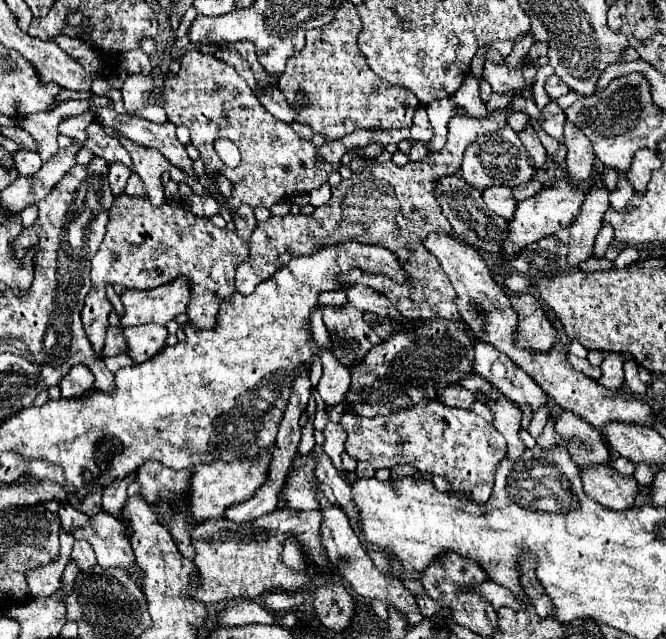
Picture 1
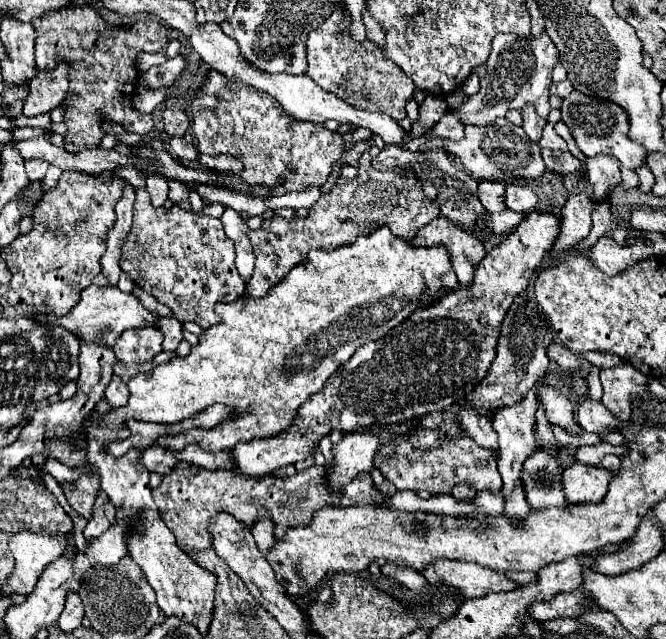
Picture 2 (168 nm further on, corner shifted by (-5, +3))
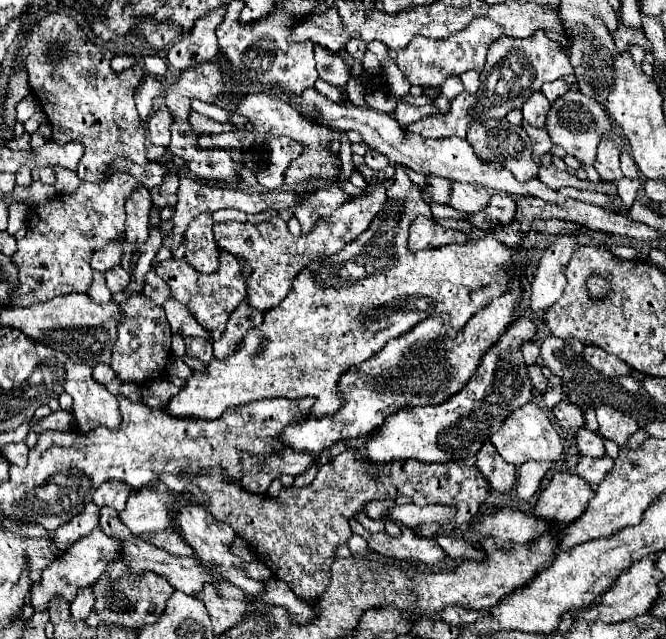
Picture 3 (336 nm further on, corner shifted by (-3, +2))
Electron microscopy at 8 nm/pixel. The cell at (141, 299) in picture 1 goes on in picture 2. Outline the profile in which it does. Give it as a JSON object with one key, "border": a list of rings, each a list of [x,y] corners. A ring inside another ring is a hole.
{"border":[[[91,284],[89,288],[85,288],[81,292],[81,300],[77,302],[77,306],[73,306],[73,310],[69,314],[65,314],[61,318],[57,318],[53,314],[33,314],[33,320],[41,322],[43,326],[63,326],[65,330],[77,334],[81,344],[97,342],[97,344],[105,344],[107,348],[113,348],[113,344],[119,340],[121,332],[125,332],[129,328],[143,328],[147,324],[157,326],[159,316],[145,310],[133,294],[125,294],[117,286],[115,288],[97,288]]]}

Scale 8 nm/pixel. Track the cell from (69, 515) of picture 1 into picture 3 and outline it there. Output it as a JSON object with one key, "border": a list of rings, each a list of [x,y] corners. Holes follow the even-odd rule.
{"border":[[[92,585],[84,587],[70,605],[71,621],[83,621],[91,613],[94,603]]]}

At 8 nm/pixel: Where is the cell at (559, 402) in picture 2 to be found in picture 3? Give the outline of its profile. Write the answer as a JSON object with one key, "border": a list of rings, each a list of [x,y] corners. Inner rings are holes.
{"border":[[[579,429],[577,431],[577,445],[579,451],[587,457],[601,457],[605,455],[605,447],[603,447],[603,437],[599,433],[593,433],[589,429]]]}

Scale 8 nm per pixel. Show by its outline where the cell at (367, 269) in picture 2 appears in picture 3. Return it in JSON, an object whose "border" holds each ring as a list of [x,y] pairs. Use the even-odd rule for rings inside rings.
{"border":[[[399,165],[395,169],[395,177],[393,177],[393,187],[387,189],[387,205],[383,205],[383,209],[379,211],[379,217],[375,217],[375,221],[371,223],[371,227],[367,231],[363,231],[363,235],[359,235],[355,241],[351,241],[349,245],[345,245],[339,253],[331,255],[331,257],[325,257],[325,259],[317,259],[313,263],[309,263],[295,279],[293,279],[293,287],[289,291],[289,295],[273,309],[269,309],[267,313],[263,313],[263,323],[259,327],[253,327],[245,333],[245,337],[239,341],[237,349],[227,355],[225,359],[211,359],[203,371],[193,371],[193,375],[189,379],[185,379],[185,385],[179,389],[179,393],[175,397],[171,397],[169,401],[165,401],[165,407],[171,411],[171,415],[177,415],[177,417],[193,417],[193,419],[215,419],[219,417],[227,407],[233,407],[233,405],[245,405],[249,401],[257,401],[257,399],[273,399],[273,397],[285,397],[285,399],[303,399],[303,397],[311,397],[315,399],[313,403],[313,417],[323,417],[323,415],[333,415],[339,407],[341,407],[341,395],[337,393],[337,379],[341,377],[341,373],[345,373],[351,365],[359,365],[363,363],[365,359],[369,359],[377,349],[381,349],[389,339],[393,337],[399,337],[401,333],[407,333],[413,325],[417,325],[419,321],[427,319],[429,315],[435,315],[435,313],[449,313],[451,315],[451,323],[455,329],[461,329],[469,317],[473,317],[479,309],[483,309],[491,299],[503,295],[507,291],[507,281],[509,281],[509,275],[507,275],[507,267],[513,263],[511,257],[513,257],[513,249],[505,247],[503,243],[499,243],[493,235],[487,235],[485,239],[479,239],[479,241],[467,241],[462,245],[450,244],[440,248],[423,249],[423,251],[417,251],[413,253],[409,247],[407,247],[407,235],[409,235],[409,225],[417,219],[417,217],[431,217],[431,209],[429,205],[421,199],[421,187],[411,183],[409,177],[405,175],[405,169]]]}

